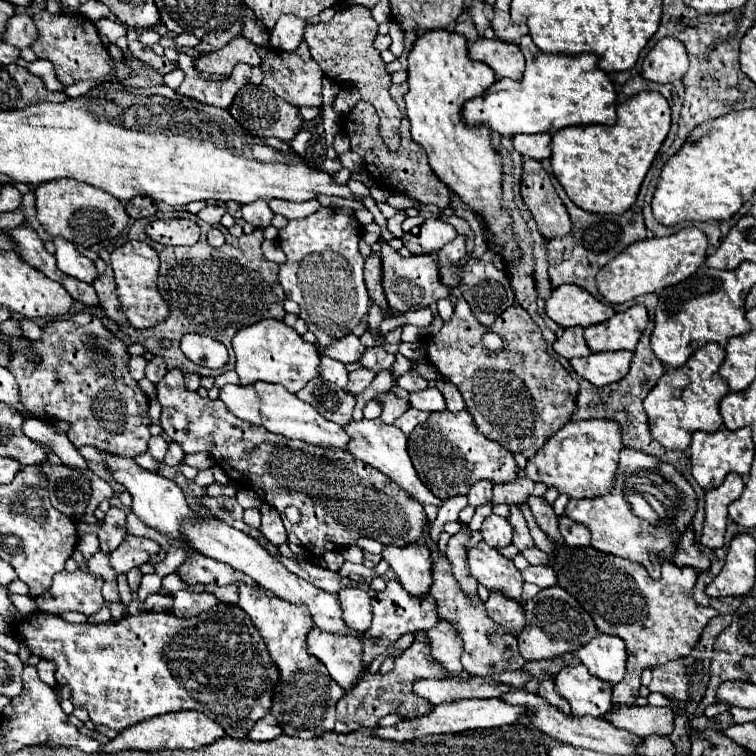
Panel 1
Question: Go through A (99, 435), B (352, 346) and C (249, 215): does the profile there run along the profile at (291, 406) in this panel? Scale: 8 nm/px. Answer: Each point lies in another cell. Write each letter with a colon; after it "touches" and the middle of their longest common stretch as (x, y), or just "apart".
A: apart
B: apart
C: apart

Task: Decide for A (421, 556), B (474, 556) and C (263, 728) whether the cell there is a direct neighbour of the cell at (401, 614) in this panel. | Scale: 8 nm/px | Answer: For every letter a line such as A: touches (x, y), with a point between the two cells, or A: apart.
A: touches (407, 591)
B: apart
C: apart

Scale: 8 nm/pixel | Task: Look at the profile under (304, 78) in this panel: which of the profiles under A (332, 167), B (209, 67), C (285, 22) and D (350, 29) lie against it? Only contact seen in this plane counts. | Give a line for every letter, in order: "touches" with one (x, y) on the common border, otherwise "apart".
A: touches (321, 92)
B: touches (258, 55)
C: touches (287, 51)
D: touches (313, 58)

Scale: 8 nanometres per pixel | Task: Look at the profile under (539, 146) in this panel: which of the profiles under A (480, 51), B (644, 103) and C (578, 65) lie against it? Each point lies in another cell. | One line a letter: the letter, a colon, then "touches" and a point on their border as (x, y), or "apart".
A: apart
B: touches (551, 146)
C: touches (532, 133)

